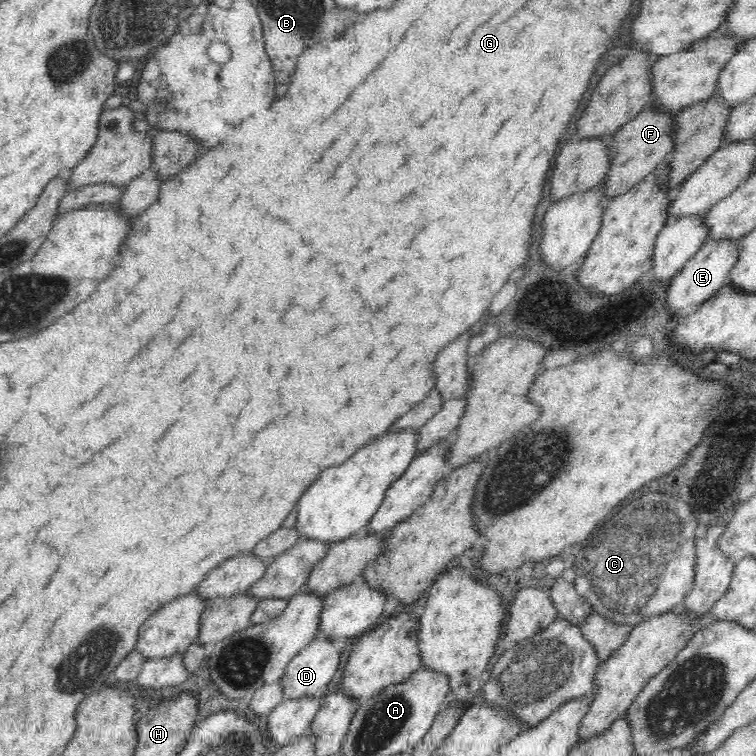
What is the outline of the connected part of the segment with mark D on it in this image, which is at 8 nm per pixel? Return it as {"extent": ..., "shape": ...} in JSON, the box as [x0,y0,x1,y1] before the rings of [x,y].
{"extent":[279,637,342,701],"shape":[[[317,637],[306,648],[303,648],[285,667],[279,678],[281,696],[284,701],[300,701],[301,699],[318,698],[325,691],[330,680],[334,678],[338,664],[342,644],[336,644]]]}

